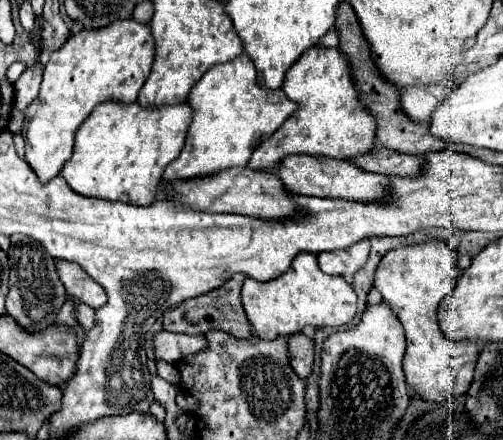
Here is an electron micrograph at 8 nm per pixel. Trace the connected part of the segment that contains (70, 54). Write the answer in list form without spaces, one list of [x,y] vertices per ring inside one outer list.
[[[115,21],[105,29],[79,31],[67,43],[51,53],[45,65],[39,97],[25,109],[25,161],[37,173],[41,183],[59,175],[65,159],[71,157],[77,127],[103,101],[133,103],[147,81],[153,63],[153,35],[149,25]]]

